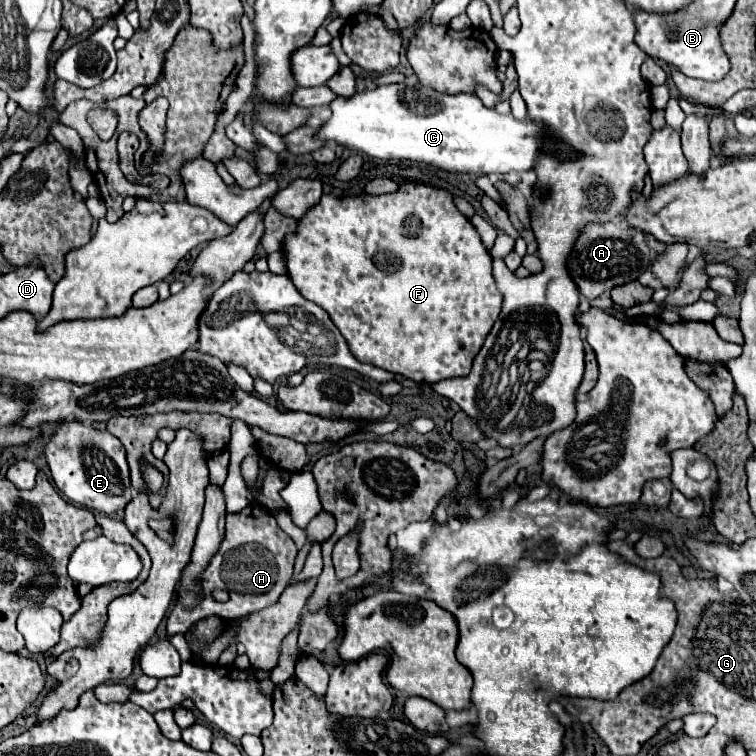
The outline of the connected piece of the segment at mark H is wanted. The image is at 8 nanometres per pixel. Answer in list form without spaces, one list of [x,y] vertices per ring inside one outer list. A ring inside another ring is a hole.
[[[252,501],[240,513],[226,513],[226,537],[220,545],[220,551],[212,557],[208,569],[200,577],[204,585],[204,601],[192,611],[182,609],[180,605],[174,605],[166,625],[168,635],[186,633],[192,625],[196,625],[200,619],[206,619],[210,615],[218,615],[222,619],[234,619],[234,617],[244,617],[274,605],[292,579],[296,553],[298,549],[292,537],[286,535],[276,525],[276,519],[272,517],[272,513],[264,511],[260,503]],[[246,543],[252,543],[252,545],[242,547]],[[216,589],[228,591],[230,599],[226,603],[214,601],[212,591]]]

